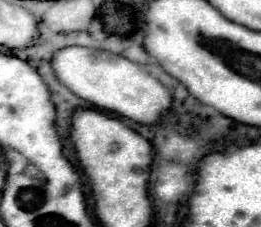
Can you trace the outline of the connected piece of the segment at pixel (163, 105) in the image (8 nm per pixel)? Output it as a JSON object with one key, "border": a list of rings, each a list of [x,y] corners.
{"border":[[[65,46],[53,54],[51,66],[57,80],[83,98],[89,106],[131,118],[135,122],[153,124],[171,106],[171,92],[157,78],[153,78],[141,64],[113,52],[85,46]]]}

